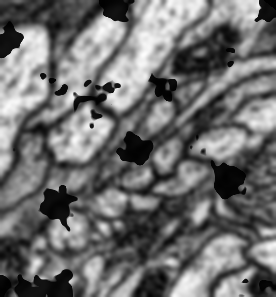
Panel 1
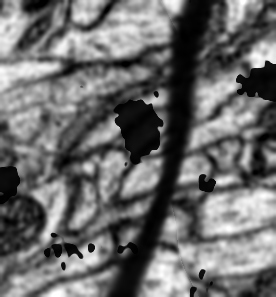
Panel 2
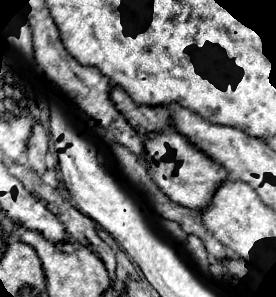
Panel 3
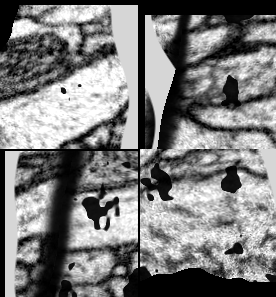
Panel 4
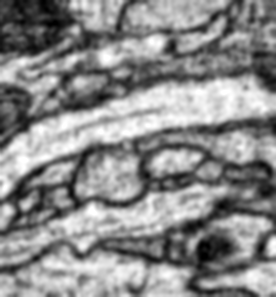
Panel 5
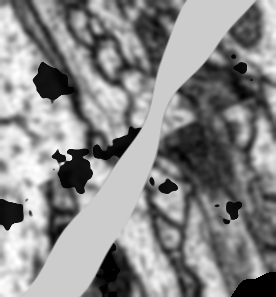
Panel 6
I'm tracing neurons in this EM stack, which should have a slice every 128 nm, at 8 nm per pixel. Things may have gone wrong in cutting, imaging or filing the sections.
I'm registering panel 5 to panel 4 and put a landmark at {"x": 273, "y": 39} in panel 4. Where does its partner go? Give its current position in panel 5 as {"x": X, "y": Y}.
{"x": 211, "y": 207}

